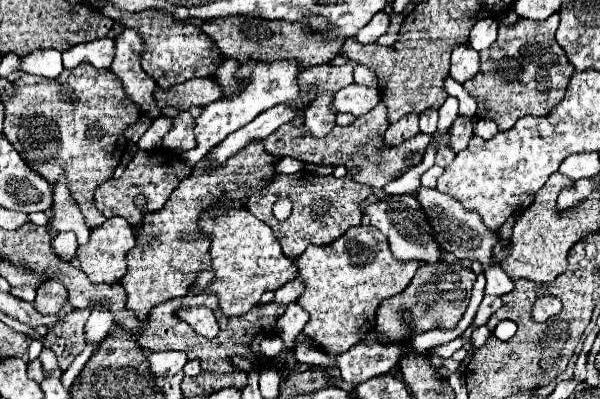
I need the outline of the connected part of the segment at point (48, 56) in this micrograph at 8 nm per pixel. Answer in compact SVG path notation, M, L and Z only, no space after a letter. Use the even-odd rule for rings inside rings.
M56 49L32 51L32 55L20 57L18 71L42 77L56 77L62 73L62 53Z

